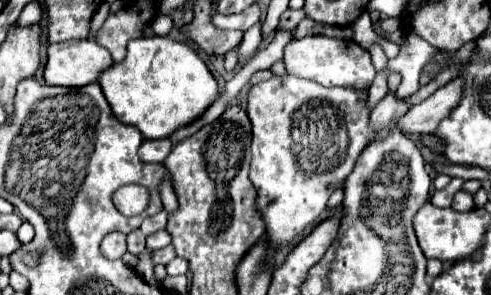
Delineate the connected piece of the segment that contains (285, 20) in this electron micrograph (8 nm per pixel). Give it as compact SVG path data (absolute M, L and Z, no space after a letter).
M285 10L283 16L281 16L281 22L279 22L279 28L285 28L285 30L295 30L297 24L305 18L305 12L303 10Z

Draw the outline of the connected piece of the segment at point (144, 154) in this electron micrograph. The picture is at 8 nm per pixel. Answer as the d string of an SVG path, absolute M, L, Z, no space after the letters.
M167 138L143 140L143 144L139 148L139 158L143 162L163 162L169 152L171 152L171 140L167 140Z

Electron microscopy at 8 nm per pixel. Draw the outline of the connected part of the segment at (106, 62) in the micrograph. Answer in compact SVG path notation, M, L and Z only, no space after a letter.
M93 38L85 40L69 40L69 42L59 42L51 44L47 50L47 64L43 70L45 84L49 86L85 86L97 80L99 72L111 66L111 54L99 46Z

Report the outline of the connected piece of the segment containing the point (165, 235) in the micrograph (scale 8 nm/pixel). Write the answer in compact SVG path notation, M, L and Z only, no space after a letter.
M157 230L151 236L147 236L147 248L149 250L159 250L171 244L171 234L167 230Z

